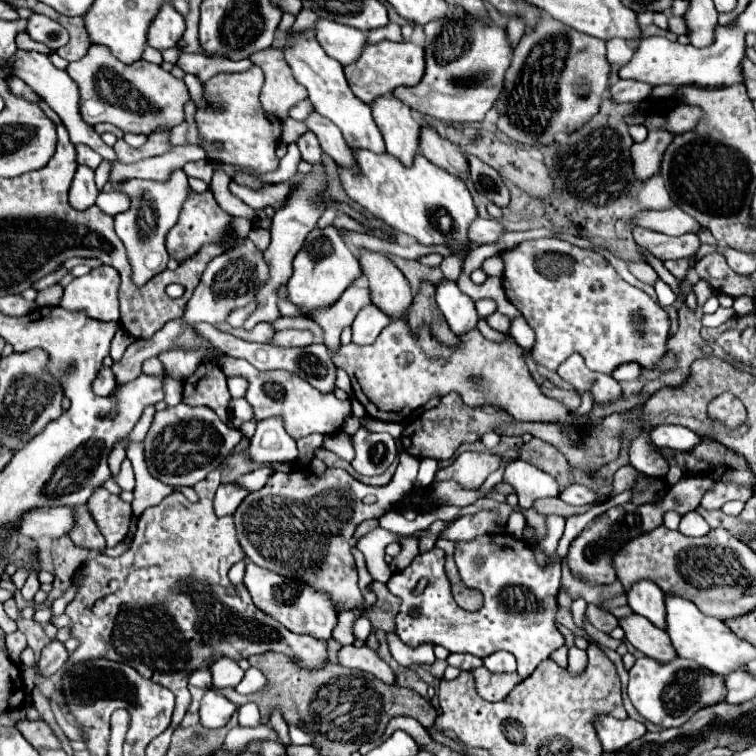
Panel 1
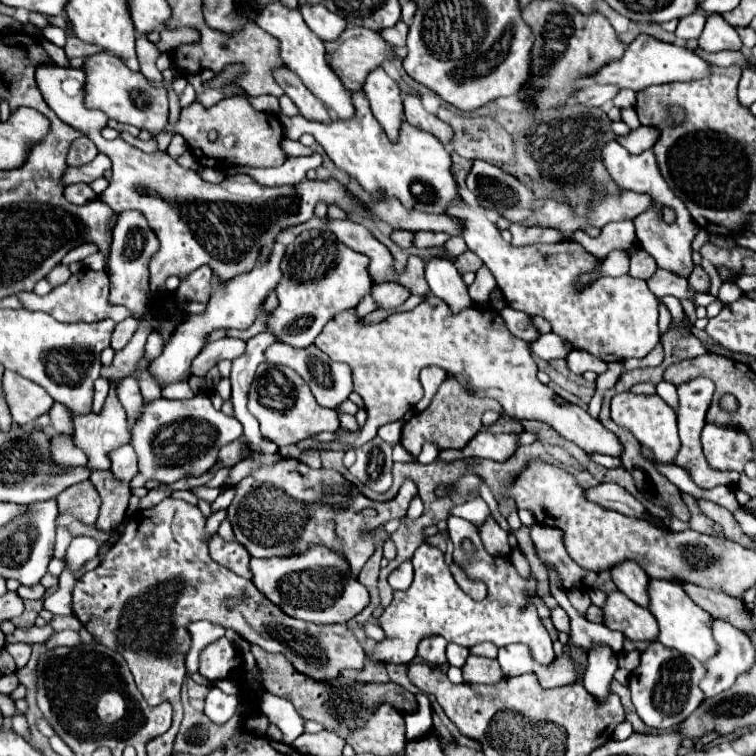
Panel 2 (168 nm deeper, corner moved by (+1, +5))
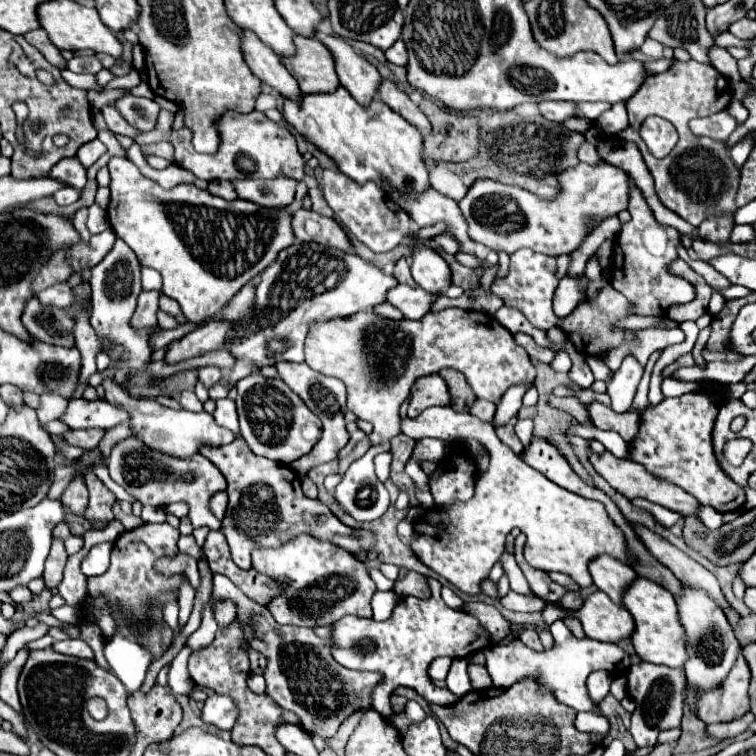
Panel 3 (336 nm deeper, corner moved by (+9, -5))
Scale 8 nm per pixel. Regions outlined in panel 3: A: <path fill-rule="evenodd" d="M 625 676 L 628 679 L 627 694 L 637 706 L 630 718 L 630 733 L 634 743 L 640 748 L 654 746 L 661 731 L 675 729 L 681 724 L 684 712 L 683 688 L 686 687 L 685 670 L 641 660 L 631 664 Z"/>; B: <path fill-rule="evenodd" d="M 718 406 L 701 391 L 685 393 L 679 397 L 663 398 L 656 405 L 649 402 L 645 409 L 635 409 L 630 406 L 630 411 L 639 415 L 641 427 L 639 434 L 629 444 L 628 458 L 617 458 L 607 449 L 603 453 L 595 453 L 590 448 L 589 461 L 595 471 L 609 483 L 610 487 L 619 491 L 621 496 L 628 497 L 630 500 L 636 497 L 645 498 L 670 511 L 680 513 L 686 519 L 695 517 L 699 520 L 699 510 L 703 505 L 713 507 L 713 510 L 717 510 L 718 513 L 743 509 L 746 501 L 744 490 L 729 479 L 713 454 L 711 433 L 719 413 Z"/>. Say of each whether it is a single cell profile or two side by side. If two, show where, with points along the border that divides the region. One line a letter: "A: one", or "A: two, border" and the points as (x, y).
A: one
B: two, border (627, 458), (638, 462), (648, 472), (659, 478), (677, 484), (703, 504)

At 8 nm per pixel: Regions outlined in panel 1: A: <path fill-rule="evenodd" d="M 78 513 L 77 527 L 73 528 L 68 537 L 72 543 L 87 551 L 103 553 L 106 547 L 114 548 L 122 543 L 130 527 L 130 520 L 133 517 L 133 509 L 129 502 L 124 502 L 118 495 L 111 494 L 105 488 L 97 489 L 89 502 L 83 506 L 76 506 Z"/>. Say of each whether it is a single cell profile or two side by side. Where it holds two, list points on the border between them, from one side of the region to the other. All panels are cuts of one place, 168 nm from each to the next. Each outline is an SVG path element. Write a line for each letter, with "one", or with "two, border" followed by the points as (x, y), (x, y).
A: two, border (85, 504), (96, 525), (106, 546)

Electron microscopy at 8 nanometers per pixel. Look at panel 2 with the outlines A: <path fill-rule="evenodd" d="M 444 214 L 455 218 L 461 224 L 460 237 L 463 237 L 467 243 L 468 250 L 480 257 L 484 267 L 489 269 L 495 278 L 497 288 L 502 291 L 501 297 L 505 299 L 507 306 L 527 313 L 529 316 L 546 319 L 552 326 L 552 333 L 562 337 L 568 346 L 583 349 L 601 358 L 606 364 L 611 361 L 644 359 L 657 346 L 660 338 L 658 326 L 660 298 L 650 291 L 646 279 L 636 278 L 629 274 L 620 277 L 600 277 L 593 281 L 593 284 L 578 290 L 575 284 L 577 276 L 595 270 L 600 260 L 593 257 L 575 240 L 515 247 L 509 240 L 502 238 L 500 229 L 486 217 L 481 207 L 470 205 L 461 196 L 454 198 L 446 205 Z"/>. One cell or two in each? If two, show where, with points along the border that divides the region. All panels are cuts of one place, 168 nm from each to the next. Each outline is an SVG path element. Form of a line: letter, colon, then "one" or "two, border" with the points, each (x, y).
A: one

